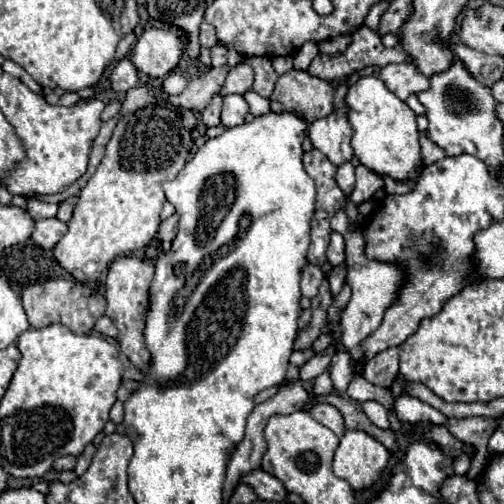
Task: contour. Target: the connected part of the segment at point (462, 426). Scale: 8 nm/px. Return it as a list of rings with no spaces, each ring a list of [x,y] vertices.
[[[470,417],[470,419],[450,419],[448,421],[448,431],[460,439],[462,443],[470,443],[478,449],[478,457],[472,459],[470,463],[470,469],[466,473],[466,477],[470,481],[474,481],[474,477],[480,475],[486,459],[490,457],[488,455],[488,439],[490,435],[496,431],[496,421],[494,419],[486,419],[486,417]]]

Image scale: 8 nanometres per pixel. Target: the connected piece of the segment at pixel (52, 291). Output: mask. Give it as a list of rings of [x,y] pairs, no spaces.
[[[52,279],[38,285],[30,285],[22,293],[22,303],[28,315],[30,327],[40,329],[52,323],[64,323],[76,335],[90,333],[94,323],[104,315],[104,307],[106,307],[106,299],[98,291],[92,291],[90,287],[78,281],[66,281],[66,279]]]

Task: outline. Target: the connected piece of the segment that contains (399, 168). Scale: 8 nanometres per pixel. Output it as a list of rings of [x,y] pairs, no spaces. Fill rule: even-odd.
[[[376,75],[360,77],[354,85],[350,85],[344,103],[348,107],[348,123],[354,129],[352,149],[356,159],[368,169],[390,175],[392,179],[418,179],[424,165],[420,157],[414,111],[402,99],[398,99]]]

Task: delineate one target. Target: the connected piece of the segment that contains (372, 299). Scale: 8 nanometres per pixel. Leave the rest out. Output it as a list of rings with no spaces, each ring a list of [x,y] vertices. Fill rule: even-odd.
[[[340,209],[330,223],[332,223],[332,229],[338,231],[346,241],[346,265],[348,265],[346,283],[352,287],[352,297],[340,315],[340,331],[342,331],[340,343],[354,361],[354,373],[362,375],[364,361],[366,361],[362,341],[372,331],[376,331],[376,327],[380,327],[384,317],[384,307],[388,307],[388,303],[396,299],[396,287],[400,287],[400,275],[396,275],[396,267],[388,267],[388,263],[372,263],[370,259],[364,259],[364,237],[360,235],[358,229],[350,227],[350,221],[344,209]]]

